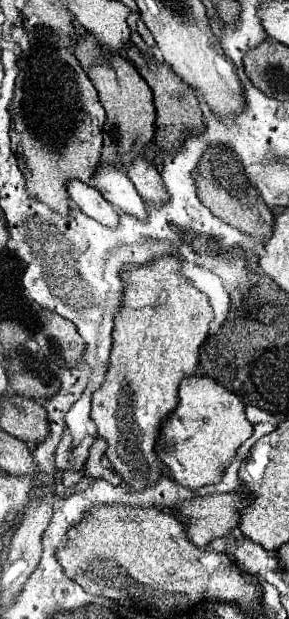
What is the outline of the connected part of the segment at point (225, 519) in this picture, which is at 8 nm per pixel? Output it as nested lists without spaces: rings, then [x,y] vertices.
[[[244,492],[234,494],[210,494],[206,498],[192,498],[172,510],[184,518],[188,538],[196,546],[206,546],[210,540],[230,534],[238,528],[240,514],[250,506],[250,498]]]

